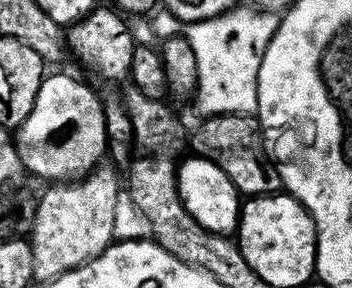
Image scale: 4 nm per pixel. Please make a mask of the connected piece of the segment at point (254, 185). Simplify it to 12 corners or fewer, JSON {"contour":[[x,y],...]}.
{"contour":[[212,115],[190,136],[245,197],[280,190],[278,170],[251,148],[257,123]]}

